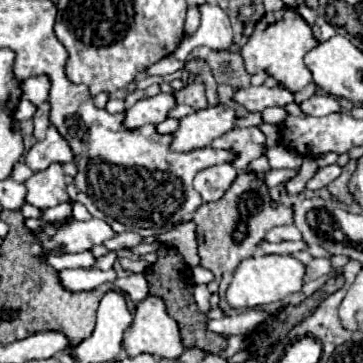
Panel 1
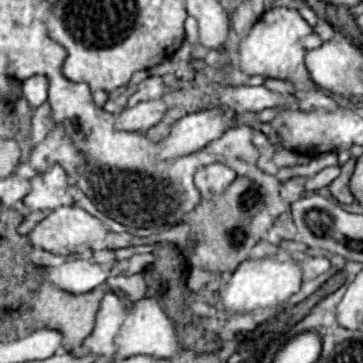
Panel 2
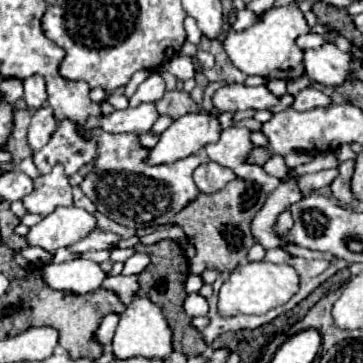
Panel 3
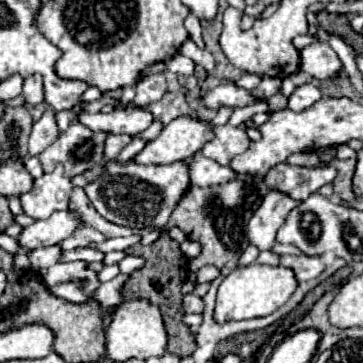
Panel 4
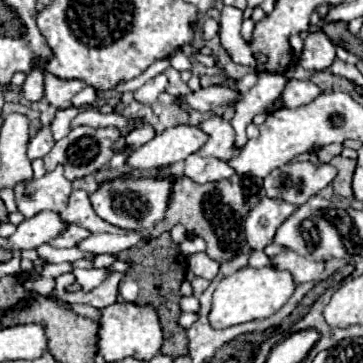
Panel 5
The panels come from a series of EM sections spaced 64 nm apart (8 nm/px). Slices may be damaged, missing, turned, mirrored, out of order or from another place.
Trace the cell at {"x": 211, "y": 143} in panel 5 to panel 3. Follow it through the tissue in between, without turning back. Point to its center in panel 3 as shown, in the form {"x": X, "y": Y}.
{"x": 235, "y": 144}

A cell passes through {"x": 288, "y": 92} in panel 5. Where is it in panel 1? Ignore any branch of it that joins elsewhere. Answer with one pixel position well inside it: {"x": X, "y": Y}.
{"x": 318, "y": 106}

